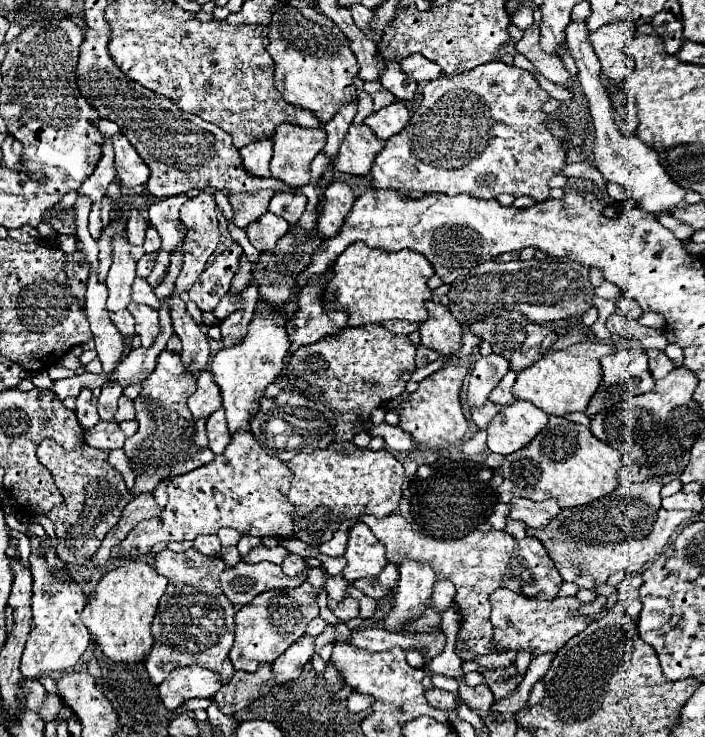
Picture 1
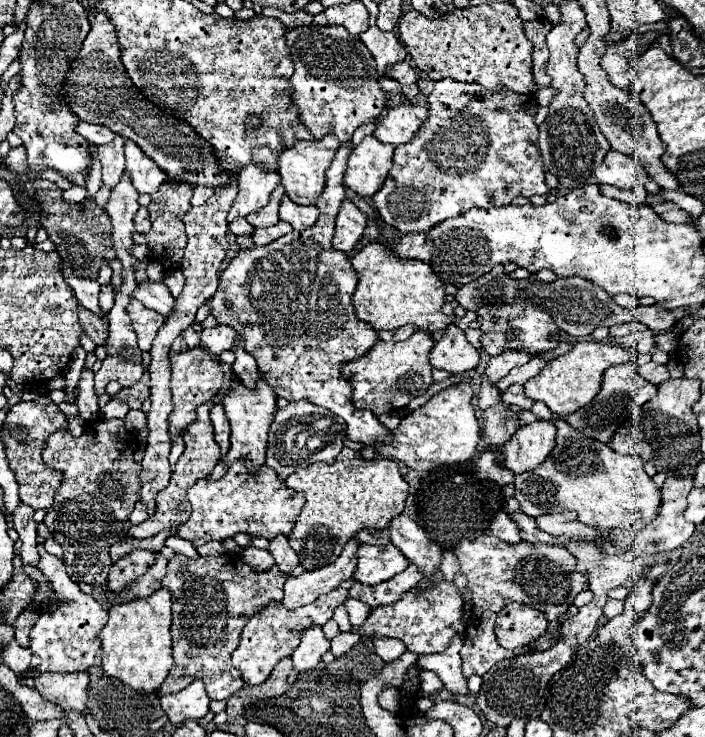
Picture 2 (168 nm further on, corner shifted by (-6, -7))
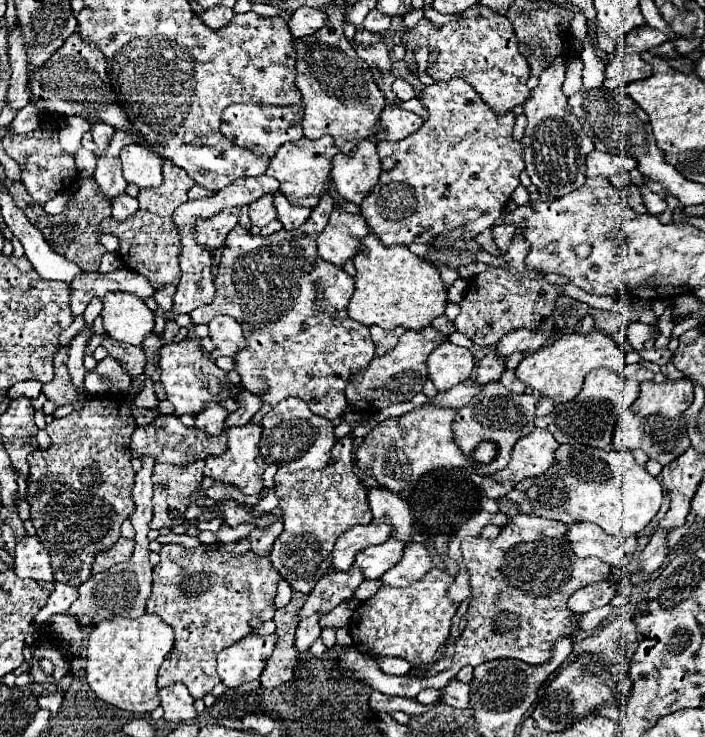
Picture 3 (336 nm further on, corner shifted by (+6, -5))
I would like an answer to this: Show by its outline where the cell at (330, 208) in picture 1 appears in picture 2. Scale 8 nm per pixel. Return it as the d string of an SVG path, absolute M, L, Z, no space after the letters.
M346 198L340 206L338 216L336 216L336 232L334 232L332 246L336 250L350 252L354 248L354 244L362 238L366 220L368 220L366 214L352 200Z

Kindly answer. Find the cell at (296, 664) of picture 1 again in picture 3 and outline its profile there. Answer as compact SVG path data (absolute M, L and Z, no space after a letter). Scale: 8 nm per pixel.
M314 612L312 616L302 618L298 622L298 628L296 628L296 648L300 652L306 652L312 646L312 642L320 636L320 624L318 624L318 620L320 620L320 614Z

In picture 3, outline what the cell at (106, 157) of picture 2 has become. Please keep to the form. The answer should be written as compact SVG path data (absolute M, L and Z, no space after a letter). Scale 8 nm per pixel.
M90 122L90 132L92 132L92 140L96 142L96 156L100 156L104 152L104 146L108 146L114 128L108 126L106 122Z

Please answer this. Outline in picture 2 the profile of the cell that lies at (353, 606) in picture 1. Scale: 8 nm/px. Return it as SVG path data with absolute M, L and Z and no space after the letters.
M442 580L440 586L434 584L426 592L410 590L402 596L402 600L370 610L366 622L362 626L352 628L352 632L358 632L362 636L378 634L378 636L388 636L388 638L400 638L410 652L434 654L434 652L442 652L450 644L456 632L464 630L462 612L464 612L464 602L454 582Z

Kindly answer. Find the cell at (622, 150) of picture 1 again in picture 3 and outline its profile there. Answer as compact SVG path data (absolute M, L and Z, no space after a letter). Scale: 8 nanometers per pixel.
M592 150L592 154L586 156L586 176L604 176L610 178L620 172L630 173L637 167L637 161L632 156L618 154L606 154Z

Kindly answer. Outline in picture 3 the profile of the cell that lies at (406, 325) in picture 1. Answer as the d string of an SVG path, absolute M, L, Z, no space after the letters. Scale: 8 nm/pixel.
M371 326L369 330L378 356L382 356L382 354L386 354L388 350L392 350L392 348L398 344L400 336L406 332L404 328L396 328L396 330L392 330L392 332L386 332L386 330L382 330L380 326Z

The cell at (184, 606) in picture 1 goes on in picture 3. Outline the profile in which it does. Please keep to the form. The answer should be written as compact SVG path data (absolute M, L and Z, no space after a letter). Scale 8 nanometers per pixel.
M242 538L232 544L214 542L210 546L200 544L192 550L184 548L182 544L166 544L160 550L160 562L152 574L152 594L148 598L146 612L160 616L168 626L172 626L176 634L176 642L172 652L164 658L160 672L158 672L158 688L172 686L182 682L188 686L194 698L202 698L220 682L216 672L216 656L220 650L236 644L244 636L252 634L254 628L250 626L252 618L260 618L268 622L274 618L274 596L276 586L280 582L280 574L272 568L268 556L258 556L252 552L248 538Z

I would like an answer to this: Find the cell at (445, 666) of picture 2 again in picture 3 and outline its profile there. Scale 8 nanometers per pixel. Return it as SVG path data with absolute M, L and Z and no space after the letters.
M452 680L448 686L440 690L440 696L446 704L454 708L470 708L470 686L464 682Z

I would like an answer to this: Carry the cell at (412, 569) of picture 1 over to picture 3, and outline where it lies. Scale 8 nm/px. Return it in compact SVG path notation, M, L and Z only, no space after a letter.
M368 488L366 496L370 502L370 510L374 514L374 520L390 518L394 522L392 536L412 542L412 516L410 516L408 502L382 488Z

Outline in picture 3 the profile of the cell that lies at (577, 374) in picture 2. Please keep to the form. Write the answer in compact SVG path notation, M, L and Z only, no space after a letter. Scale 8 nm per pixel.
M592 328L592 332L588 332L588 334L578 334L578 332L562 334L552 344L546 344L544 348L540 348L536 352L526 354L524 360L520 362L520 366L516 368L516 376L526 386L538 390L540 394L544 394L548 398L554 398L560 404L560 402L568 402L578 396L578 392L582 390L584 376L590 370L606 366L606 364L612 364L614 372L622 372L624 354L610 336Z

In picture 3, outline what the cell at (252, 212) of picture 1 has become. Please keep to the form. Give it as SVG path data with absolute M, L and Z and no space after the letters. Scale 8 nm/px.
M264 194L264 198L250 204L250 220L254 226L264 226L276 218L278 214L272 204L272 194Z

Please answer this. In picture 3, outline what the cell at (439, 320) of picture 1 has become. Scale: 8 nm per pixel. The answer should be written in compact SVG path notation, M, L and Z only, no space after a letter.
M452 342L440 344L428 358L428 376L440 392L468 380L474 372L474 356L468 348L454 346Z

